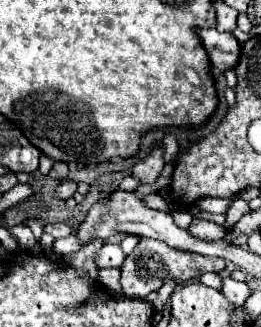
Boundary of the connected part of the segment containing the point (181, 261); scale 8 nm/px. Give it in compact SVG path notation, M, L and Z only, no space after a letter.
M140 239L136 249L122 263L122 271L120 271L122 279L120 279L120 283L122 283L122 289L124 289L126 295L144 297L144 295L150 295L150 293L158 291L170 279L174 279L176 283L186 283L186 281L198 279L206 271L220 273L220 271L224 271L224 267L226 267L224 259L204 257L204 255L198 255L198 253L176 251L176 249L168 247L164 241L158 241L158 239Z

